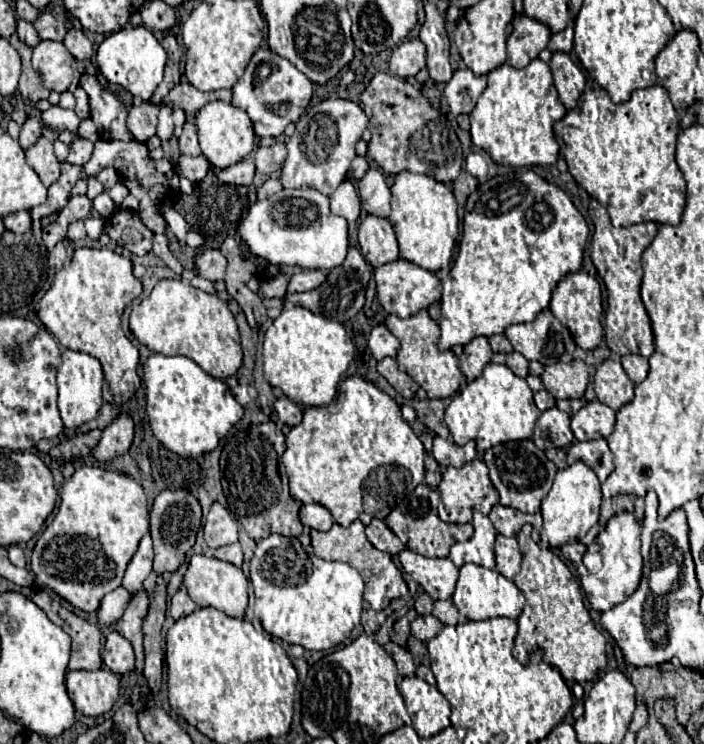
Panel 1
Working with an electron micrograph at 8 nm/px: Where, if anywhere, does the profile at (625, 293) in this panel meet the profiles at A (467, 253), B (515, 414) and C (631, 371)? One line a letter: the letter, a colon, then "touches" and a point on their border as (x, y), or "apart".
A: touches (590, 233)
B: apart
C: touches (635, 354)

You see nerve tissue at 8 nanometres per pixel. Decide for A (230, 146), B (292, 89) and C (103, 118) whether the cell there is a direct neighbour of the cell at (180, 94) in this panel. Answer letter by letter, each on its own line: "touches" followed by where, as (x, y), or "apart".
A: touches (212, 101)
B: touches (232, 95)
C: apart

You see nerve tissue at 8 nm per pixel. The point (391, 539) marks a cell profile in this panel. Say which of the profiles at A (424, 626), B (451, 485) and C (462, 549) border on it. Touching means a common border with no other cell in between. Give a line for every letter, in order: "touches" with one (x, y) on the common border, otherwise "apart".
A: apart
B: apart
C: apart

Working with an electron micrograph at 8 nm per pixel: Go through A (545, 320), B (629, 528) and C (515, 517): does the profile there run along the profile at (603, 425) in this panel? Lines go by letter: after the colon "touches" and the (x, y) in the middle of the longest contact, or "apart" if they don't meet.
A: apart
B: apart
C: apart

